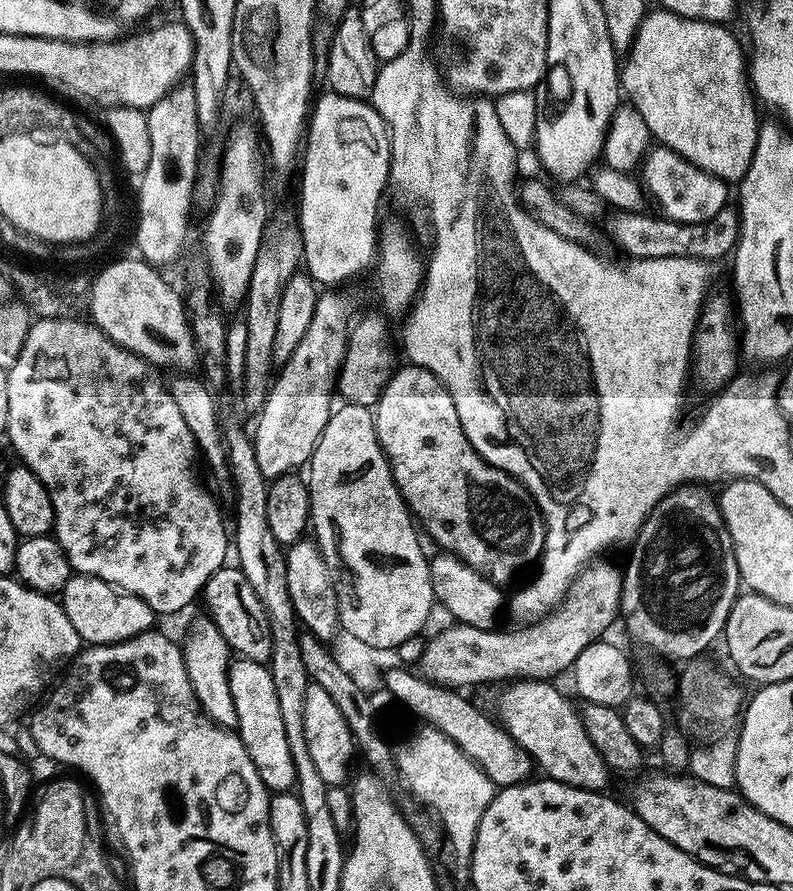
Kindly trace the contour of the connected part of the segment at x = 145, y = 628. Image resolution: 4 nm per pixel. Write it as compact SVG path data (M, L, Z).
M74 574L62 593L66 618L74 626L85 645L114 644L117 640L129 640L143 632L153 631L158 614L142 597L126 592L99 580L96 576Z

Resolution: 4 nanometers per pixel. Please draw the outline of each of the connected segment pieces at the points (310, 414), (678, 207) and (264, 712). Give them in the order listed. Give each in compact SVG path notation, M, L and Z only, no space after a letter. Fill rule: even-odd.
M340 290L321 291L310 326L302 334L302 342L298 342L298 350L279 369L280 377L278 372L258 413L260 421L254 432L258 468L268 482L289 475L299 464L307 465L312 459L318 438L334 411L331 392L348 349L351 316L352 304Z
M653 147L646 157L646 167L643 172L642 184L647 195L652 195L660 203L661 210L665 212L661 213L665 217L678 223L697 224L712 220L714 214L718 214L718 210L722 210L729 203L729 185L725 181L710 175L698 166L694 166L669 148Z
M237 659L229 667L228 681L236 702L235 727L240 733L246 750L262 778L273 793L289 791L296 782L296 767L282 724L282 710L278 708L278 694L274 690L273 673L267 672L258 660Z

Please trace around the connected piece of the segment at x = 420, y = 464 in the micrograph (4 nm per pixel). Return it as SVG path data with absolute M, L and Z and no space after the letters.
M415 366L407 367L397 367L390 378L390 382L384 387L384 392L380 395L380 400L374 405L378 442L383 446L384 455L387 456L388 464L392 467L392 477L396 480L398 490L402 493L405 500L408 501L408 506L413 517L419 521L422 528L422 523L424 523L425 530L432 535L433 542L440 547L437 549L458 557L459 560L463 560L464 563L469 564L475 572L481 572L483 576L489 577L497 582L512 580L515 578L516 572L523 570L524 564L532 564L535 560L537 563L541 559L546 529L542 523L540 510L534 506L532 495L526 491L523 484L517 481L516 477L508 475L501 468L492 468L468 445L468 439L462 430L462 422L458 418L458 410L454 410L454 402L444 388L444 383L432 372L427 372L425 368Z

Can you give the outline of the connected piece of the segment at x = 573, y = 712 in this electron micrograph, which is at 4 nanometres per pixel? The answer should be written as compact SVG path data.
M517 679L500 696L503 727L550 780L585 788L587 792L607 789L610 769L598 754L578 708L548 680Z

